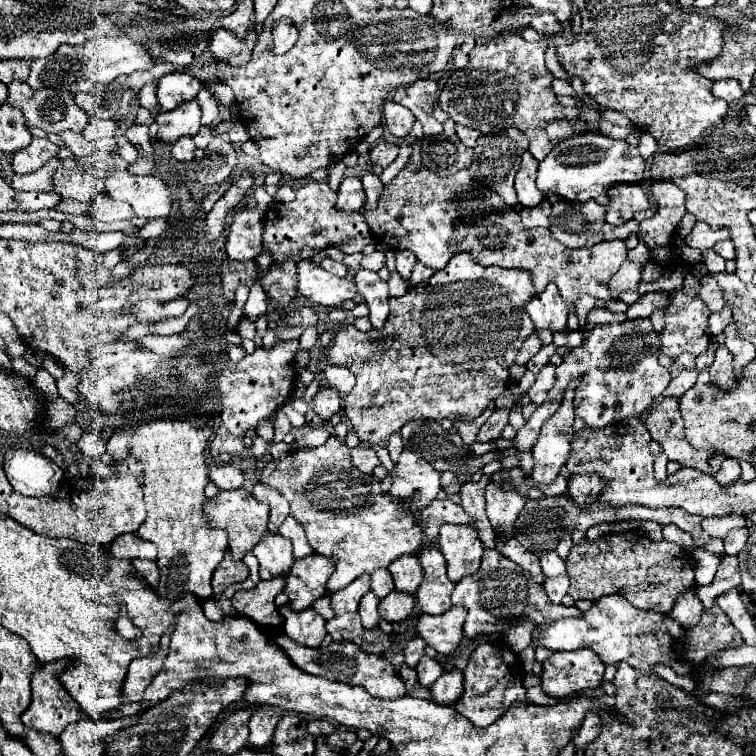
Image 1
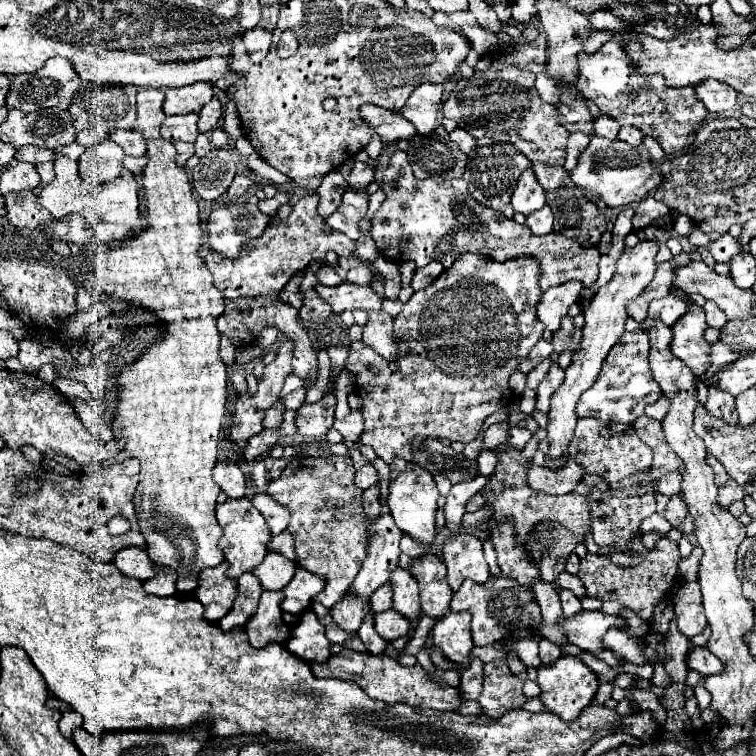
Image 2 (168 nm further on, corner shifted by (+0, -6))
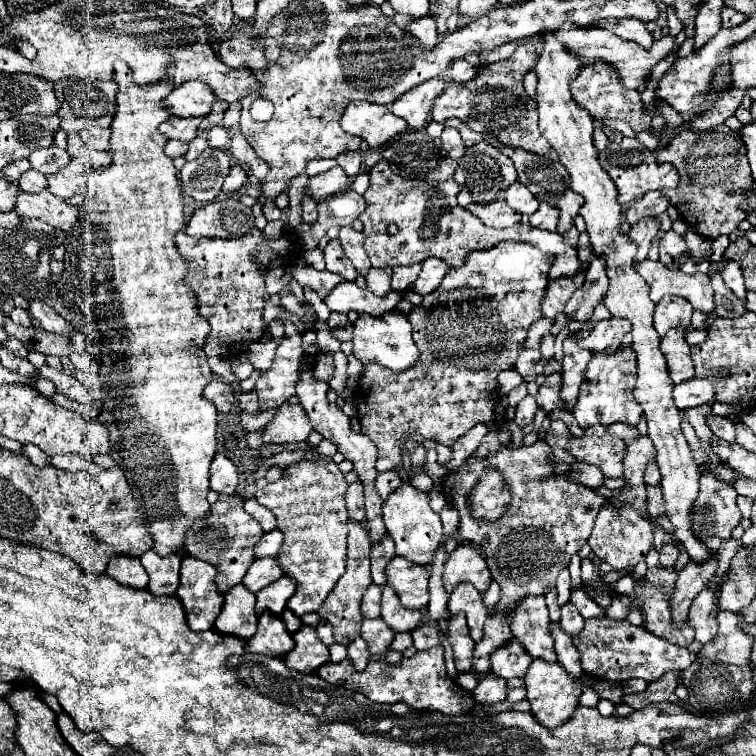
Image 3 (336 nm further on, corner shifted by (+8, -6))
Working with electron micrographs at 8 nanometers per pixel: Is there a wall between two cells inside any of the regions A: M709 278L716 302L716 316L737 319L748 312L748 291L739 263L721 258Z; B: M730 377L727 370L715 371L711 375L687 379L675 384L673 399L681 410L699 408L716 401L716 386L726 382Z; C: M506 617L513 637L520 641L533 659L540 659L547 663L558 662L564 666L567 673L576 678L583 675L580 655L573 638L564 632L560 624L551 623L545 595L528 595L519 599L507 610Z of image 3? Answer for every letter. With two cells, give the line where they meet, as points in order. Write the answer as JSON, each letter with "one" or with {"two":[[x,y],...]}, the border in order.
{"A":{"two":[[729,263],[720,272],[722,281],[737,296],[746,299]]},"B":"one","C":{"two":[[550,621],[548,628],[557,661]]}}

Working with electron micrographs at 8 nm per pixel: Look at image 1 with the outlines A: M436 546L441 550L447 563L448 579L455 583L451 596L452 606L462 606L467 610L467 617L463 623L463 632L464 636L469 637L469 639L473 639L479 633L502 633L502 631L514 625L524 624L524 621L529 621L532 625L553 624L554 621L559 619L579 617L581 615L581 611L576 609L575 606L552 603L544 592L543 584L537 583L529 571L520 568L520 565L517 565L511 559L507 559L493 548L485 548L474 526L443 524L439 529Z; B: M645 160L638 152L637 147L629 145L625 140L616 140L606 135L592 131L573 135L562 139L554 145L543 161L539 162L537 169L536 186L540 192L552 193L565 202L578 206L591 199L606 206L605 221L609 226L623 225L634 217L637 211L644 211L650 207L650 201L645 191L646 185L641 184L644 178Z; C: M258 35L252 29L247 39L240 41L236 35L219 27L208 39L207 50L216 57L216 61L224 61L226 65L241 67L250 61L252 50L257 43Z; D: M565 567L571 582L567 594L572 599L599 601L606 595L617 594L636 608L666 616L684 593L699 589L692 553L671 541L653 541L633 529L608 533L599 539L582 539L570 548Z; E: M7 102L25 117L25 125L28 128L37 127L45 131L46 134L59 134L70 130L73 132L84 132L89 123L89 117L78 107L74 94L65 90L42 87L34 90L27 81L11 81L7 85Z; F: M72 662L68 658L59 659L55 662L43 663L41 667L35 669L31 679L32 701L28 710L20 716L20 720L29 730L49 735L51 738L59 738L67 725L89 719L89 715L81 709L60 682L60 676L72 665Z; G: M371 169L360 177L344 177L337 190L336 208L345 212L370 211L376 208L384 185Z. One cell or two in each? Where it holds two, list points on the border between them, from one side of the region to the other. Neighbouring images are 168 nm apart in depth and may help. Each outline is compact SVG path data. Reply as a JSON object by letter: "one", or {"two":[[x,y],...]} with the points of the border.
{"A":{"two":[[485,548],[481,554],[477,571],[463,576],[455,583]]},"B":{"two":[[640,182],[613,184],[606,191],[608,199],[606,205]]},"C":"one","D":"one","E":"one","F":"one","G":{"two":[[361,178],[364,193],[364,208]]}}

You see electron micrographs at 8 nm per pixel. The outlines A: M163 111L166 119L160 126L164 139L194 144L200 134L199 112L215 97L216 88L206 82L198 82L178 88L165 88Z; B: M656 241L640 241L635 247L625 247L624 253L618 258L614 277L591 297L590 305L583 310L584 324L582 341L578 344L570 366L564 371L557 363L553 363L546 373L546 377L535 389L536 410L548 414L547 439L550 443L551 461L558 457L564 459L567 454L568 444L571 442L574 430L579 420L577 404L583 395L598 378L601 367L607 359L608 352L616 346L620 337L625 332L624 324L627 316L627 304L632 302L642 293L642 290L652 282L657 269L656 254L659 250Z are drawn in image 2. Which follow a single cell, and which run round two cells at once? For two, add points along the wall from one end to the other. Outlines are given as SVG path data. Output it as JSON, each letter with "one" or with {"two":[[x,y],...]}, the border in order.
{"A":{"two":[[198,114],[191,112],[166,116]]},"B":{"two":[[565,371],[563,380],[551,394],[548,413]]}}

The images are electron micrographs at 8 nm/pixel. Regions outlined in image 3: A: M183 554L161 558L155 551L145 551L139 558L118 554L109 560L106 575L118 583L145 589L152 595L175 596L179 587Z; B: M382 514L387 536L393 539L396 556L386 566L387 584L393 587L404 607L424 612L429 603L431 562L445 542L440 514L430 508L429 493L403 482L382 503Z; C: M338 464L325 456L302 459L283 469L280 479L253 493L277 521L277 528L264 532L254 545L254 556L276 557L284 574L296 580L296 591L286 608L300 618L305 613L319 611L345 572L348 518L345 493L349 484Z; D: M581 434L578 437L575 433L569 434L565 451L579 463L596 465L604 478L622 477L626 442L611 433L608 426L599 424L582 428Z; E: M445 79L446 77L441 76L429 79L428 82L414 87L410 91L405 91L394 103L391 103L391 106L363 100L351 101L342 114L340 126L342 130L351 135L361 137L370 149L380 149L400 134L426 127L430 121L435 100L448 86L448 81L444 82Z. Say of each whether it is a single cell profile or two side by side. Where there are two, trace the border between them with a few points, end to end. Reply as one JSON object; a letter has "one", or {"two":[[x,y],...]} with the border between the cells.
{"A":{"two":[[139,557],[139,561],[148,576],[146,587]]},"B":{"two":[[396,556],[404,556],[420,564],[430,564]]},"C":{"two":[[276,528],[283,534],[281,547],[276,556]]},"D":"one","E":{"two":[[389,106],[389,109],[399,116],[409,129]]}}

